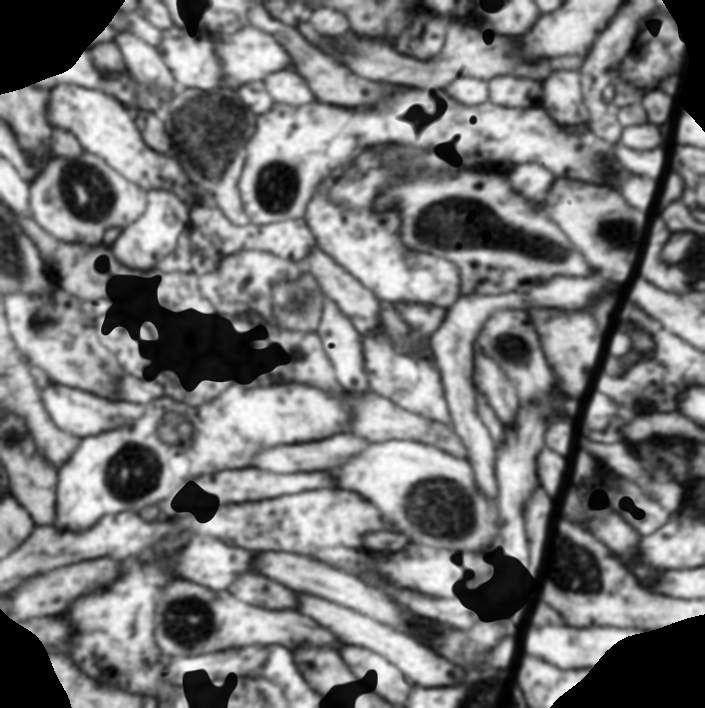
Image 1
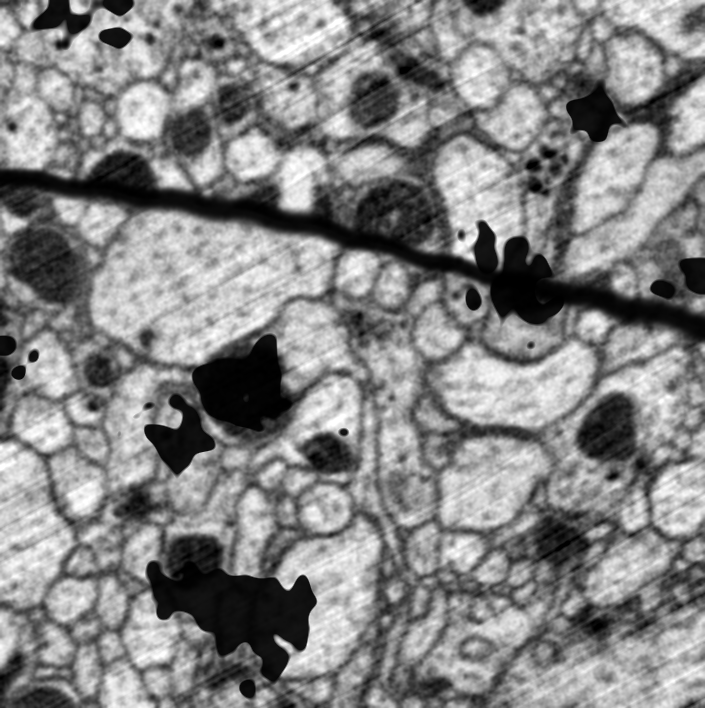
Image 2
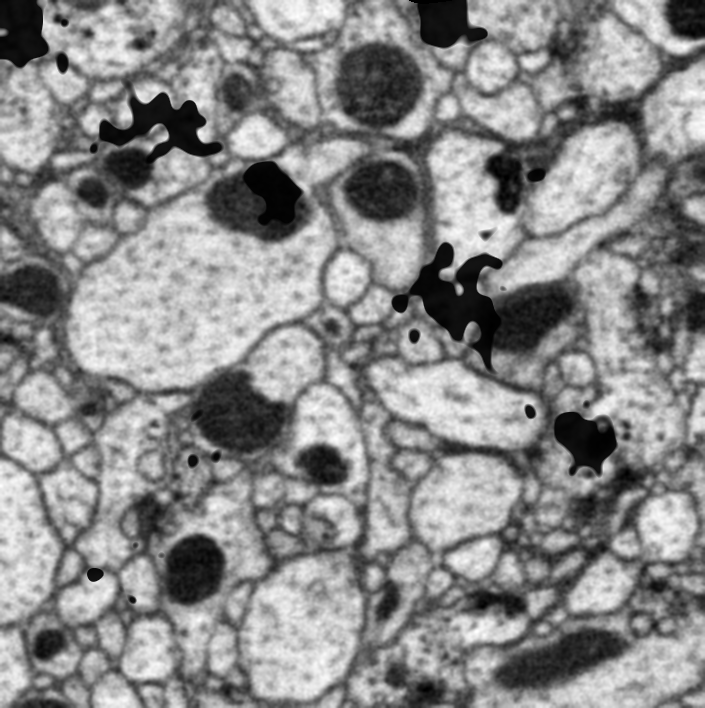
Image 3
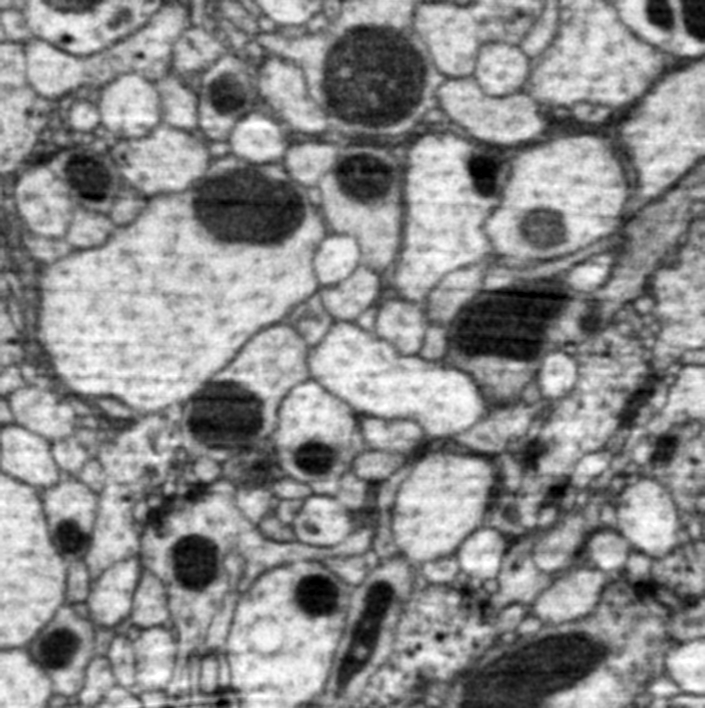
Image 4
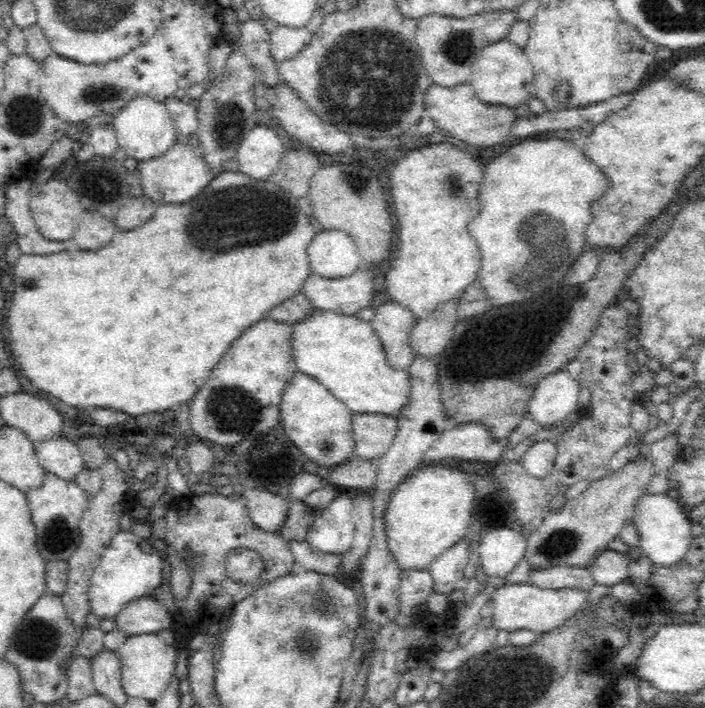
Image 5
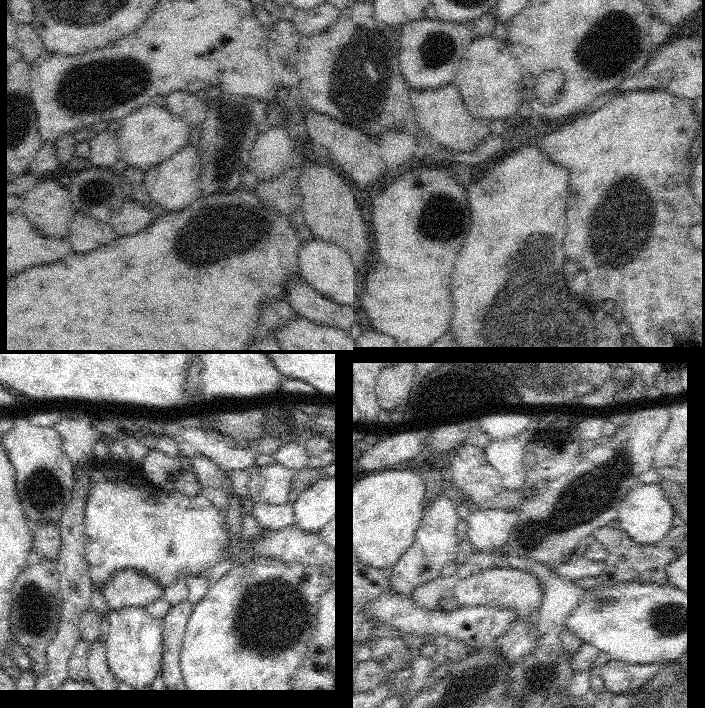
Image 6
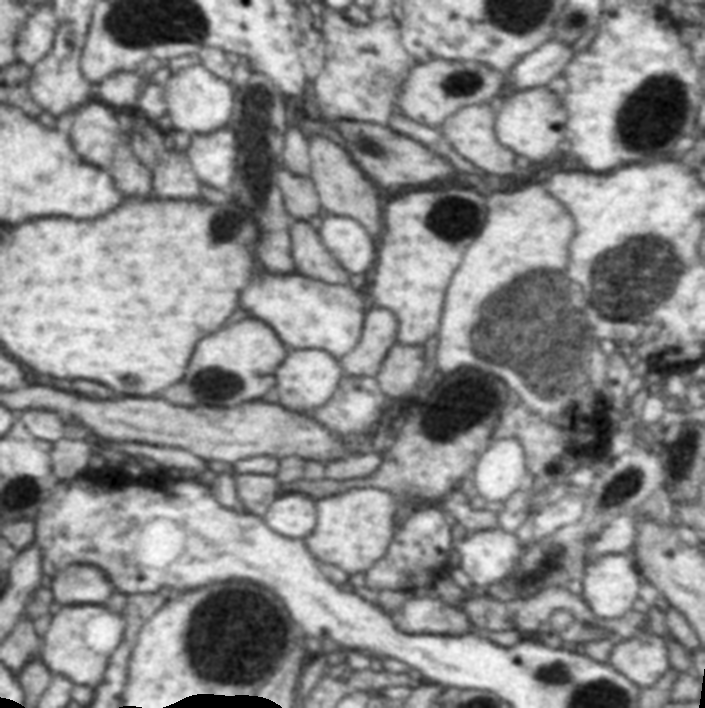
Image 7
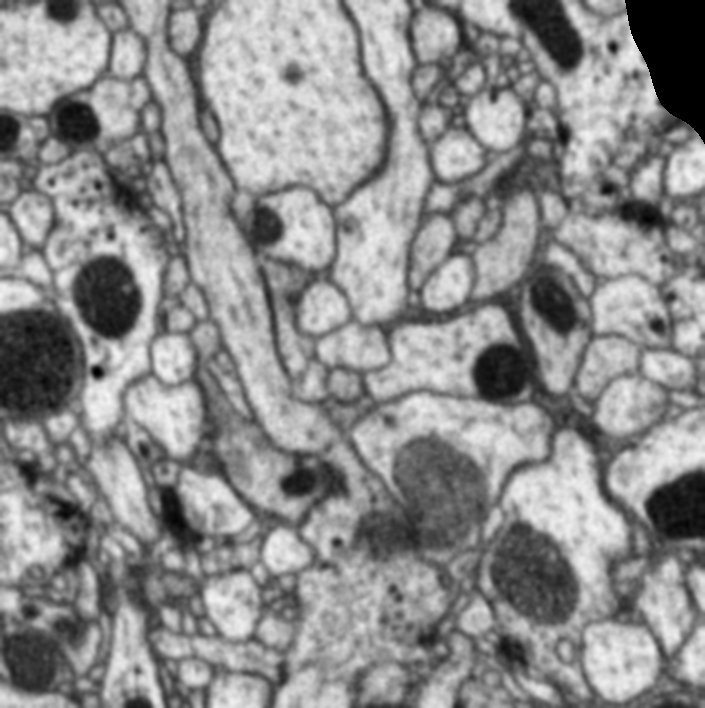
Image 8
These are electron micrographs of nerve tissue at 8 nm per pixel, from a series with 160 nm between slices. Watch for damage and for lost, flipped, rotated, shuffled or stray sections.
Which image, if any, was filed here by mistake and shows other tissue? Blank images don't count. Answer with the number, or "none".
1

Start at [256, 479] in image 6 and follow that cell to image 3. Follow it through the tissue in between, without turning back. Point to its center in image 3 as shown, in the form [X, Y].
[266, 492]

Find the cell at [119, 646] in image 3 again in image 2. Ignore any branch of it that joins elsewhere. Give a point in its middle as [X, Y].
[113, 606]

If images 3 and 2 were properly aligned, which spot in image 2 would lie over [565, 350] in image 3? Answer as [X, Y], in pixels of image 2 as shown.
[570, 321]

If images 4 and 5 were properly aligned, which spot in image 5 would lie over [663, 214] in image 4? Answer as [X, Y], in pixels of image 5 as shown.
[656, 210]

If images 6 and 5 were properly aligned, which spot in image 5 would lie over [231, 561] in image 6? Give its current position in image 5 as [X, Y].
[247, 593]

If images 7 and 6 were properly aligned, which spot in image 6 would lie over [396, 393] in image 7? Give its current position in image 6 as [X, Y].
[380, 417]

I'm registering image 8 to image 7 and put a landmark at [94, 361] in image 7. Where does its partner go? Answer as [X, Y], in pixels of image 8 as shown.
[240, 117]

